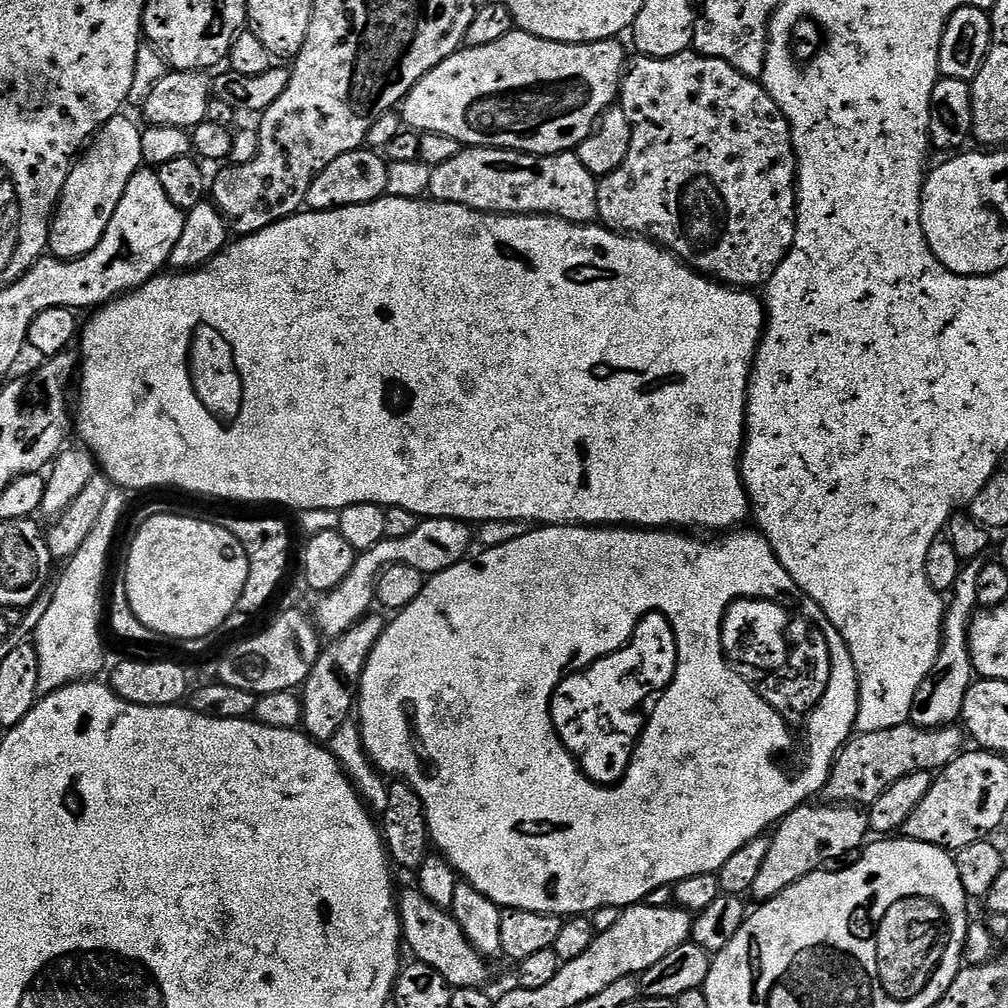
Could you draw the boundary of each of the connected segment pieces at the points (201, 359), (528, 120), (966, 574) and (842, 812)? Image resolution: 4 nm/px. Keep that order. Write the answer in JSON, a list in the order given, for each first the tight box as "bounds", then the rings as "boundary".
[{"bounds":[78,194,766,534],"boundary":[[[385,194],[385,195],[383,195],[383,196],[381,196],[381,197],[380,197],[380,199],[379,199],[379,200],[375,200],[375,201],[374,201],[374,202],[370,202],[370,203],[369,203],[369,204],[359,204],[359,205],[358,205],[358,206],[350,206],[350,207],[349,207],[349,208],[332,208],[332,209],[331,209],[331,210],[329,210],[329,212],[314,212],[314,211],[311,211],[311,210],[301,210],[301,211],[299,211],[299,212],[297,212],[297,213],[296,213],[296,215],[295,215],[295,216],[288,216],[288,217],[286,217],[286,219],[285,219],[285,220],[279,220],[279,221],[278,221],[278,222],[274,222],[274,223],[273,223],[273,224],[271,224],[271,225],[270,225],[270,226],[266,226],[266,227],[265,227],[265,228],[263,228],[263,229],[262,229],[262,230],[258,230],[258,231],[257,231],[257,232],[255,232],[255,233],[254,233],[254,234],[250,234],[250,235],[249,235],[249,236],[242,236],[242,237],[239,237],[239,238],[236,238],[236,239],[233,239],[233,240],[232,240],[232,241],[231,241],[231,243],[229,243],[229,244],[228,244],[228,245],[227,245],[227,247],[225,247],[225,249],[224,249],[224,251],[223,251],[223,252],[220,252],[220,253],[219,253],[219,254],[217,254],[217,255],[216,255],[216,257],[214,257],[214,258],[213,258],[213,259],[212,259],[212,260],[211,260],[211,262],[210,262],[210,263],[208,263],[208,264],[203,264],[203,266],[201,266],[201,268],[198,268],[198,269],[195,269],[195,270],[180,270],[180,271],[177,271],[177,272],[176,272],[176,273],[175,273],[175,274],[172,274],[172,275],[176,275],[176,276],[164,276],[164,275],[165,275],[165,274],[157,274],[157,275],[155,275],[155,276],[153,276],[153,277],[152,277],[152,279],[151,279],[151,280],[148,280],[148,281],[147,281],[147,282],[146,282],[146,283],[145,283],[145,284],[144,284],[144,285],[142,285],[142,287],[141,287],[141,288],[135,288],[135,289],[134,289],[134,291],[132,291],[132,292],[125,292],[125,293],[124,293],[124,295],[123,295],[123,296],[118,296],[118,297],[116,297],[116,299],[115,299],[115,300],[110,300],[110,301],[108,301],[108,303],[106,303],[106,304],[101,304],[101,305],[100,305],[100,307],[99,307],[99,308],[97,308],[97,309],[95,309],[95,311],[93,311],[93,312],[92,312],[92,313],[91,313],[91,315],[89,315],[89,316],[92,316],[92,317],[90,317],[90,318],[89,318],[89,320],[88,320],[88,321],[86,321],[86,322],[85,322],[85,324],[84,324],[84,321],[83,321],[83,324],[82,324],[82,327],[81,327],[81,328],[80,328],[80,329],[79,329],[79,332],[78,332],[78,348],[79,348],[79,344],[80,344],[80,360],[79,360],[79,356],[78,356],[78,380],[79,380],[79,376],[80,376],[80,416],[79,416],[79,412],[78,412],[78,428],[79,428],[79,424],[80,424],[80,440],[81,440],[81,441],[80,441],[80,440],[79,440],[79,443],[80,443],[80,444],[81,444],[81,445],[83,445],[83,447],[84,447],[84,448],[85,448],[85,449],[87,449],[87,451],[89,451],[89,452],[91,452],[91,453],[92,453],[92,455],[93,455],[93,457],[94,457],[94,459],[95,459],[95,461],[96,461],[96,463],[97,463],[97,465],[98,465],[98,468],[99,468],[99,471],[100,471],[100,472],[101,472],[101,473],[104,473],[104,474],[105,474],[105,476],[107,476],[107,477],[108,477],[108,478],[109,478],[109,480],[111,480],[111,483],[112,483],[112,484],[113,484],[113,485],[115,485],[115,487],[116,487],[116,488],[117,488],[117,489],[120,489],[120,490],[133,490],[133,489],[132,489],[132,488],[168,488],[168,487],[172,487],[172,488],[185,488],[185,490],[186,490],[186,491],[188,491],[188,492],[197,492],[197,494],[198,494],[198,495],[200,495],[200,496],[217,496],[217,498],[218,498],[218,499],[220,499],[220,500],[245,500],[245,502],[246,502],[246,503],[248,503],[248,504],[285,504],[285,506],[286,506],[286,507],[288,507],[288,508],[296,508],[296,509],[295,509],[295,510],[303,510],[303,509],[308,509],[308,510],[318,510],[318,509],[319,509],[319,508],[333,508],[333,509],[337,509],[337,510],[339,510],[339,509],[341,509],[341,508],[345,508],[345,507],[346,507],[346,506],[354,506],[354,505],[355,505],[355,504],[357,504],[357,503],[358,503],[358,502],[370,502],[370,503],[371,503],[371,504],[379,504],[379,505],[381,505],[381,506],[387,506],[387,507],[390,507],[390,508],[393,508],[393,507],[394,507],[394,506],[402,506],[402,510],[410,510],[410,511],[411,511],[411,512],[413,512],[413,513],[414,513],[414,514],[415,514],[415,515],[416,515],[416,516],[418,516],[418,517],[421,517],[421,518],[427,518],[427,519],[429,519],[429,520],[433,520],[433,519],[434,519],[434,518],[450,518],[450,519],[451,519],[451,520],[463,520],[463,521],[464,521],[464,523],[465,523],[465,524],[467,524],[467,525],[469,525],[469,526],[479,526],[479,525],[482,525],[482,524],[485,524],[485,523],[486,523],[486,522],[502,522],[502,521],[503,521],[503,520],[513,520],[513,521],[514,521],[514,522],[522,522],[522,523],[523,523],[523,524],[527,524],[527,525],[529,525],[529,526],[547,526],[547,525],[550,525],[550,524],[578,524],[578,525],[581,525],[581,526],[631,526],[631,527],[634,527],[634,528],[651,528],[651,529],[653,529],[653,530],[700,530],[700,529],[696,529],[696,528],[705,528],[705,530],[706,530],[706,531],[708,531],[708,532],[712,532],[712,533],[708,533],[708,534],[723,534],[723,533],[725,533],[725,532],[727,532],[727,531],[729,531],[729,530],[736,530],[736,529],[739,529],[739,528],[740,528],[740,527],[741,527],[741,525],[743,525],[743,524],[740,524],[740,523],[742,523],[742,522],[743,522],[743,520],[744,520],[744,519],[746,519],[746,518],[747,518],[747,519],[749,519],[749,516],[750,516],[750,501],[749,501],[749,498],[748,498],[748,492],[747,492],[747,491],[746,491],[746,489],[745,489],[745,488],[744,488],[744,479],[742,479],[742,478],[741,478],[741,477],[740,477],[740,455],[741,455],[741,454],[742,454],[742,453],[743,453],[743,452],[744,452],[744,427],[745,427],[745,426],[746,426],[746,410],[747,410],[747,409],[748,409],[748,383],[749,383],[749,382],[750,382],[750,378],[751,378],[751,377],[752,377],[752,363],[753,363],[753,362],[754,362],[754,358],[755,358],[755,357],[756,357],[756,351],[757,351],[757,350],[758,350],[758,346],[759,346],[759,345],[760,345],[760,339],[762,339],[762,338],[763,338],[763,337],[764,337],[764,325],[765,325],[765,323],[766,323],[766,313],[765,313],[765,311],[764,311],[764,302],[763,302],[763,299],[761,299],[761,297],[760,297],[760,296],[759,296],[759,295],[757,295],[757,293],[756,293],[756,292],[755,292],[755,291],[752,291],[752,290],[749,290],[749,289],[747,289],[747,288],[733,288],[733,287],[731,287],[731,286],[729,286],[729,285],[727,285],[727,284],[722,284],[722,283],[720,283],[720,281],[719,281],[719,280],[714,280],[714,279],[712,279],[712,277],[710,277],[710,276],[706,276],[706,275],[704,275],[704,273],[703,273],[703,272],[698,272],[698,271],[696,271],[696,269],[695,269],[695,268],[690,268],[690,267],[688,267],[688,265],[687,265],[687,264],[685,264],[685,263],[684,263],[684,261],[683,261],[683,260],[679,260],[679,259],[678,259],[678,258],[677,258],[677,257],[676,257],[676,255],[674,255],[674,254],[673,254],[673,253],[672,253],[672,252],[669,252],[669,251],[667,251],[667,250],[665,250],[665,249],[663,249],[663,248],[661,248],[661,247],[660,247],[660,245],[659,245],[659,244],[657,244],[657,243],[656,243],[656,241],[654,241],[654,240],[646,240],[646,239],[644,239],[644,237],[643,237],[643,236],[634,236],[634,235],[631,235],[631,234],[621,234],[621,233],[618,233],[618,232],[613,232],[613,231],[612,231],[612,229],[611,229],[611,228],[606,228],[606,227],[603,227],[603,226],[601,226],[601,225],[600,225],[600,224],[599,224],[599,223],[596,223],[596,222],[593,222],[593,223],[590,223],[590,224],[571,224],[571,223],[570,223],[570,221],[569,221],[569,220],[563,220],[563,219],[562,219],[562,218],[558,218],[558,217],[557,217],[557,216],[537,216],[537,215],[534,215],[534,216],[509,216],[509,215],[507,215],[507,214],[497,214],[497,213],[495,213],[495,212],[479,212],[479,211],[478,211],[478,210],[474,210],[474,209],[473,209],[473,208],[467,208],[467,207],[466,207],[466,206],[462,206],[462,205],[461,205],[461,204],[447,204],[447,203],[446,203],[446,202],[442,202],[442,201],[441,201],[441,200],[433,200],[433,199],[431,199],[431,198],[421,198],[421,199],[419,199],[419,200],[411,200],[411,199],[410,199],[410,198],[394,198],[394,197],[393,197],[393,196],[390,196],[390,195],[387,195],[387,194]]]},{"bounds":[402,30,626,156],"boundary":[[[513,30],[506,38],[498,38],[498,42],[490,42],[490,46],[477,48],[461,47],[450,58],[442,61],[434,70],[430,70],[421,80],[410,89],[402,101],[402,120],[411,131],[417,134],[437,132],[443,136],[454,138],[462,146],[473,148],[506,148],[510,152],[527,152],[529,156],[556,156],[560,152],[570,152],[584,141],[596,127],[596,121],[607,108],[617,103],[620,94],[620,81],[626,71],[624,48],[619,39],[599,40],[593,44],[559,44],[553,40],[543,40],[531,36],[528,32]]]},{"bounds":[911,563,980,728],"boundary":[[[965,563],[958,574],[958,582],[952,587],[944,613],[944,638],[940,642],[940,653],[934,662],[934,670],[930,670],[926,682],[922,682],[922,686],[918,686],[918,694],[914,694],[911,723],[917,724],[919,728],[947,728],[961,719],[964,699],[974,682],[968,649],[968,625],[978,611],[976,599],[980,569],[979,563]]]},{"bounds":[751,803,870,902],"boundary":[[[811,803],[804,804],[775,825],[770,836],[770,850],[758,870],[758,878],[754,878],[751,899],[763,902],[774,898],[782,894],[782,890],[794,886],[794,882],[806,878],[812,872],[821,871],[822,866],[831,865],[828,864],[831,860],[840,860],[848,855],[851,857],[865,847],[870,829],[867,815],[859,807],[812,807]]]}]

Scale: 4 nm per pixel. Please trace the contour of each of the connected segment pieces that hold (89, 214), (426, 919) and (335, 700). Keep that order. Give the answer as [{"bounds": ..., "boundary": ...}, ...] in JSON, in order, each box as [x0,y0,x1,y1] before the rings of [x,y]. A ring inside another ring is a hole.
[{"bounds":[47,114,142,260],"boundary":[[[127,114],[110,118],[110,122],[103,124],[87,147],[83,149],[79,159],[73,163],[60,191],[60,198],[56,202],[52,223],[48,225],[47,251],[57,260],[77,260],[79,256],[90,254],[90,250],[94,250],[94,246],[102,242],[102,234],[106,234],[106,226],[110,226],[110,218],[114,218],[114,210],[118,202],[122,202],[122,194],[126,194],[126,186],[130,178],[134,178],[134,174],[142,167],[141,131],[141,125],[136,125]]]},{"bounds":[398,886,489,989],"boundary":[[[416,886],[401,887],[398,892],[398,911],[403,943],[413,952],[421,964],[430,966],[446,978],[453,989],[479,988],[487,985],[489,961],[462,934],[462,926],[452,917],[447,908],[440,908],[426,898]]]},{"bounds":[302,614,386,742],"boundary":[[[369,614],[357,624],[350,626],[346,634],[329,639],[320,649],[320,656],[313,664],[309,676],[302,685],[302,718],[304,735],[317,742],[329,742],[338,728],[350,720],[348,711],[353,711],[360,691],[360,679],[366,662],[386,627],[385,617]]]}]

